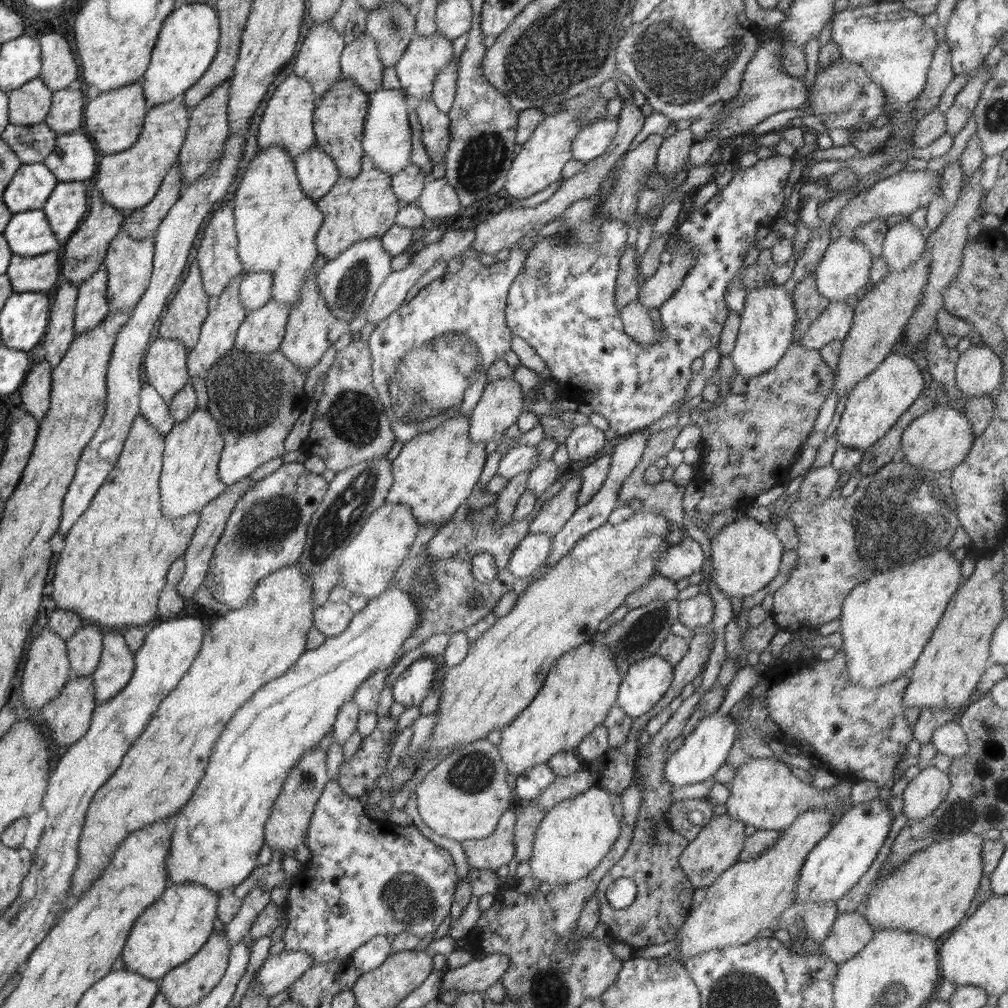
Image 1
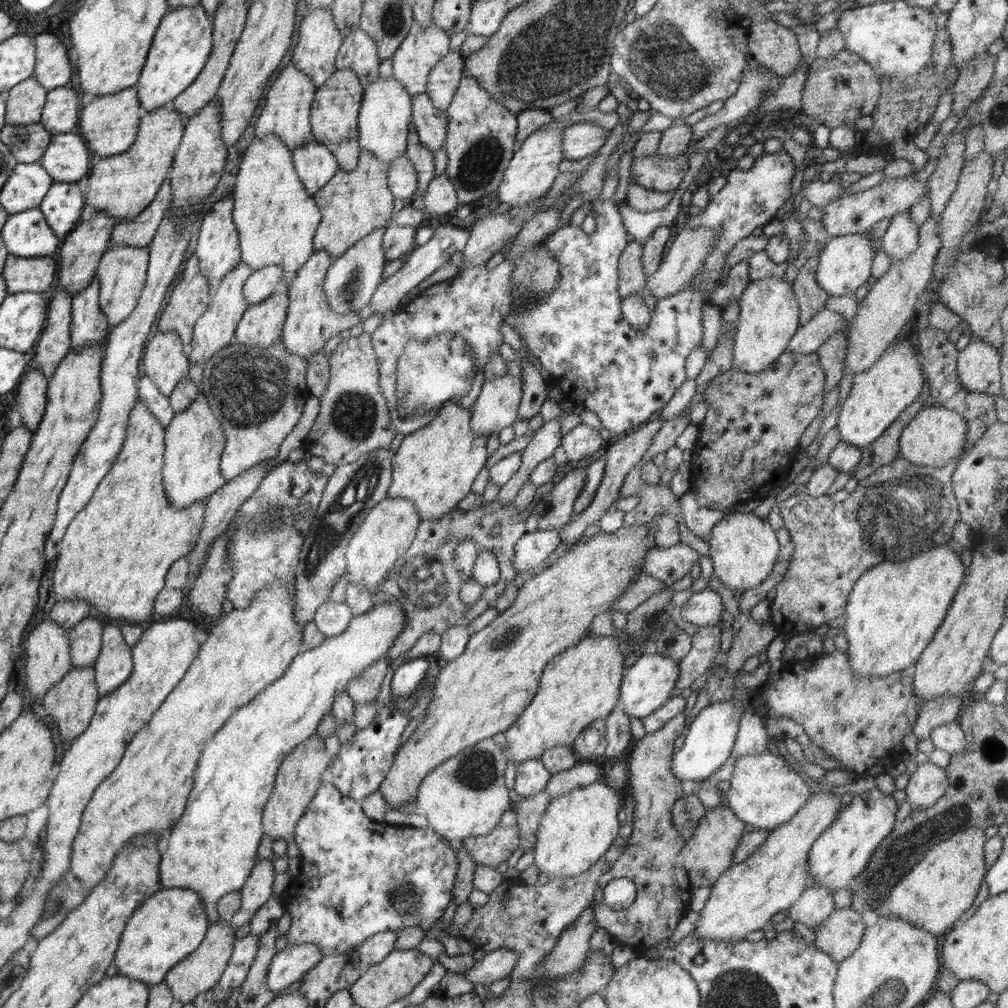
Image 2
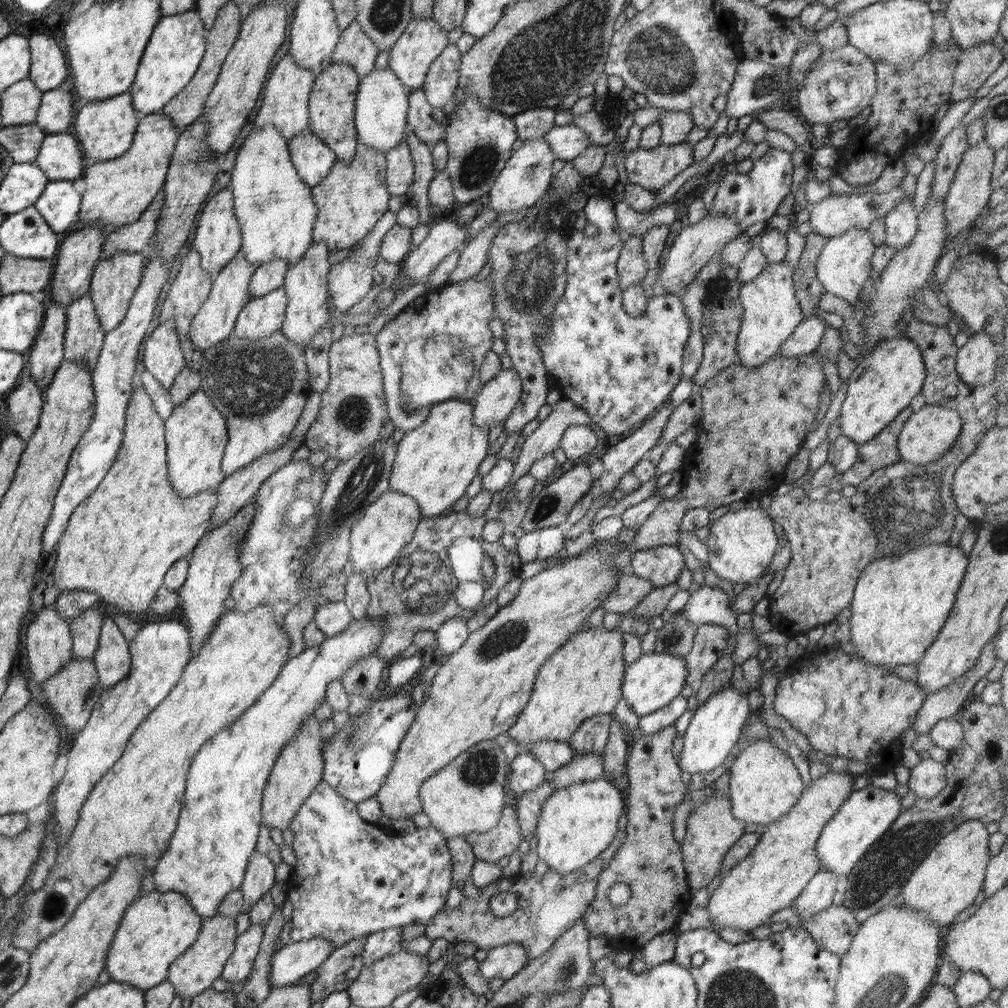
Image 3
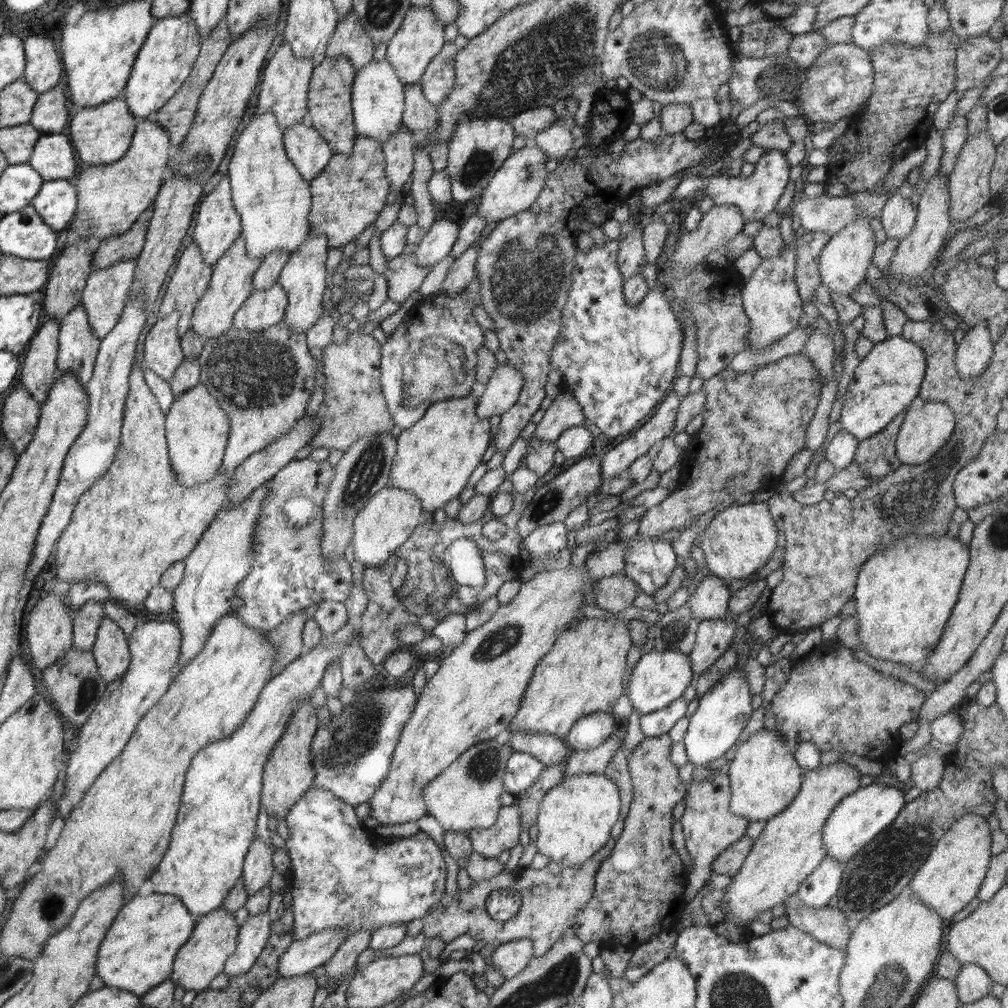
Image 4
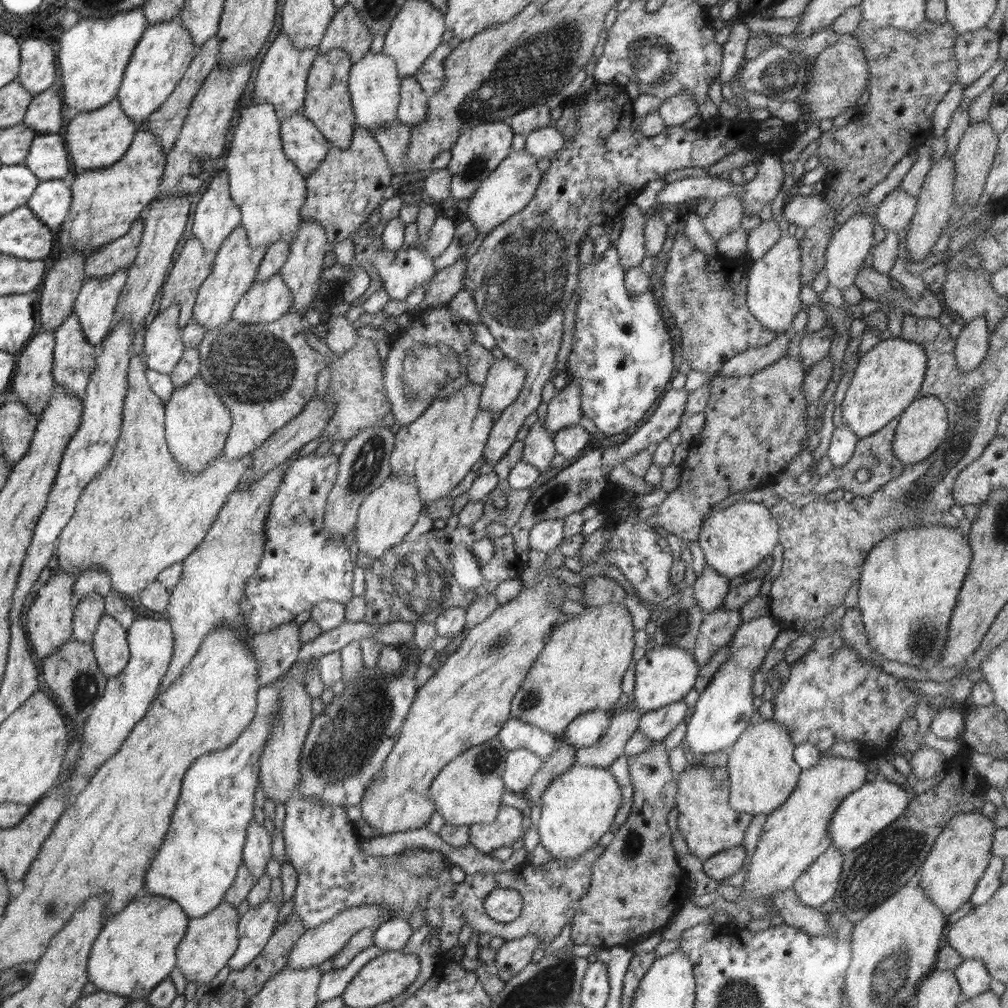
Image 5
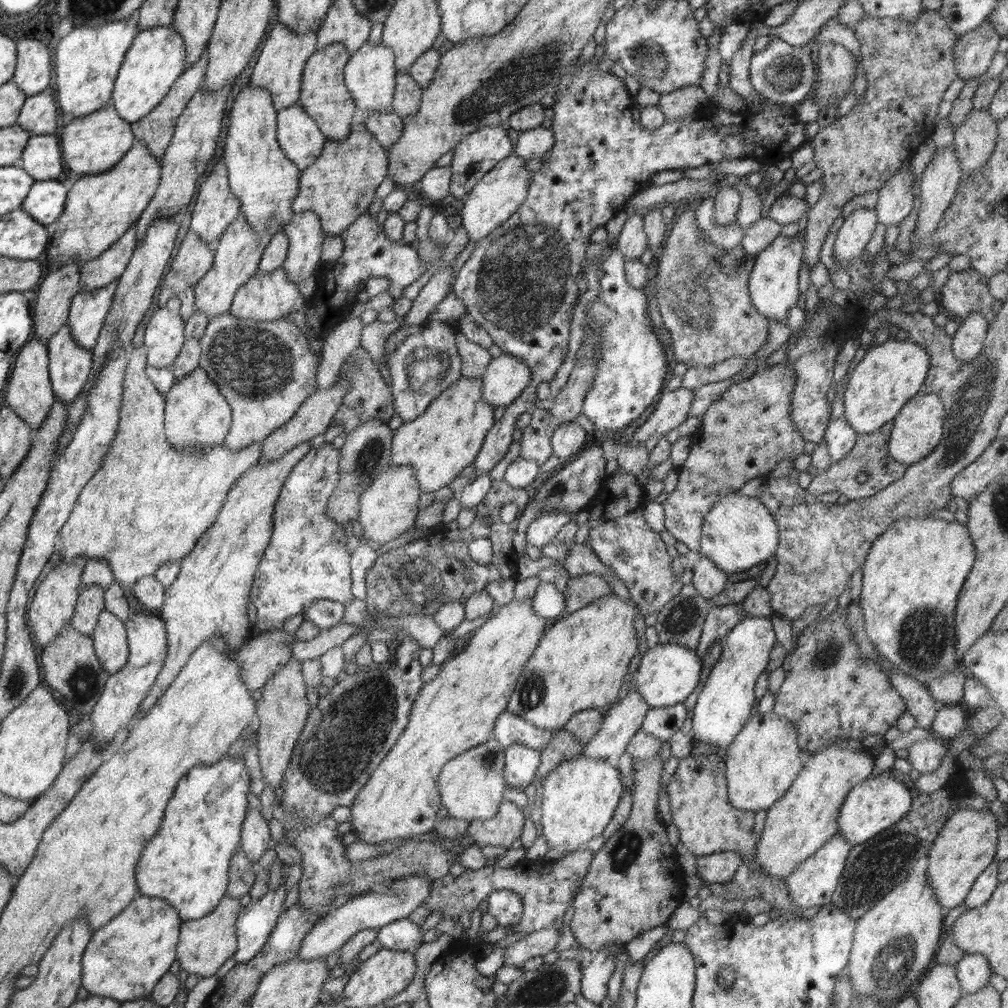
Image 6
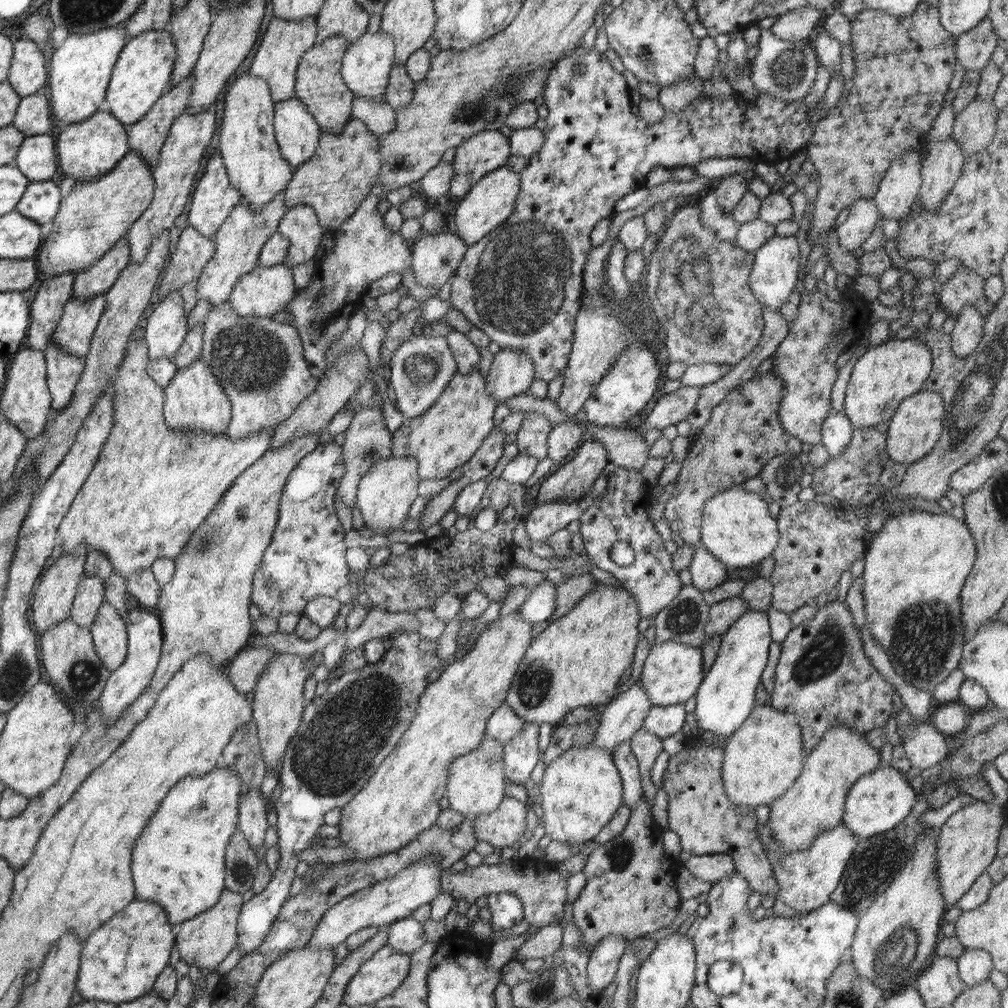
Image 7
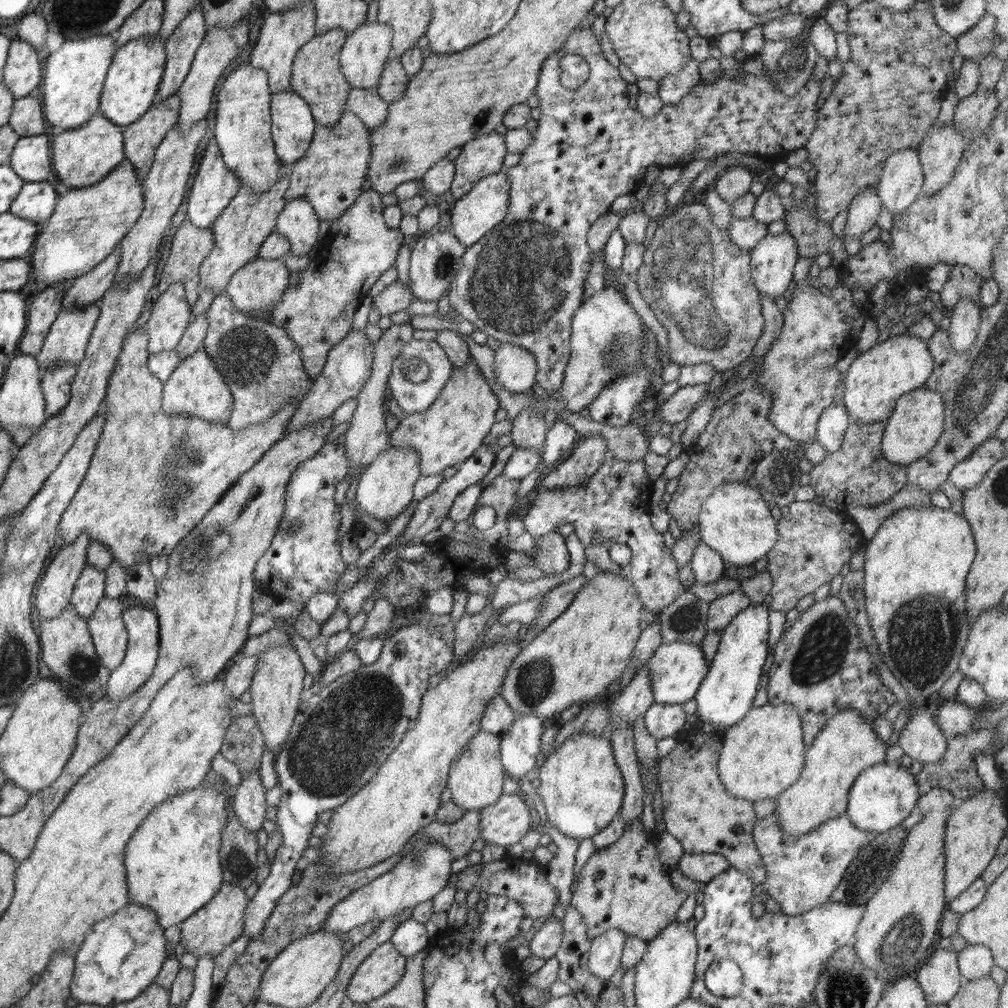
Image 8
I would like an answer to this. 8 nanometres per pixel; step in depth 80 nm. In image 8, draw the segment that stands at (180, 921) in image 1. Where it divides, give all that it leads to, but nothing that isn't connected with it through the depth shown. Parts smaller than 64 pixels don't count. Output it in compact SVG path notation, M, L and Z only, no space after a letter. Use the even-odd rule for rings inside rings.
M130 902L116 915L96 922L73 956L75 967L70 997L79 1003L113 1007L140 996L153 984L164 959L168 958L164 931L151 908Z

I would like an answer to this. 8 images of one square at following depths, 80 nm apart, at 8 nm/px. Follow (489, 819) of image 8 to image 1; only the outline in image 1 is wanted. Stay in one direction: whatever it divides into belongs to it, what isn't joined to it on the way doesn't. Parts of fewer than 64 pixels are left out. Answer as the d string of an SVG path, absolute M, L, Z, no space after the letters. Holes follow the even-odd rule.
M507 810L500 817L494 832L483 839L461 842L468 864L472 869L496 871L514 858L514 829L517 811Z

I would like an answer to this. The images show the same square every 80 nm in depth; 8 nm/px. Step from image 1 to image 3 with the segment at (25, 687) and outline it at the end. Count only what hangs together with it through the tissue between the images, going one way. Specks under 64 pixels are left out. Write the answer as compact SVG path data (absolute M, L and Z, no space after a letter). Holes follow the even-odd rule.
M42 607L36 614L34 621L26 630L26 656L28 656L32 681L43 685L49 676L55 675L70 659L73 659L73 638L68 621L54 607Z

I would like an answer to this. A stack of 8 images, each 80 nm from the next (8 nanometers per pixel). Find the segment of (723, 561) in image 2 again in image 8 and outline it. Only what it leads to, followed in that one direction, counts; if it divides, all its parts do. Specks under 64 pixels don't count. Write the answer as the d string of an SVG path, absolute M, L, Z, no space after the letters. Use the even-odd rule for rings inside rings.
M728 481L715 488L702 504L698 528L700 540L715 550L726 564L744 566L765 558L778 540L777 522L771 516L771 506L761 490L753 489L746 482Z

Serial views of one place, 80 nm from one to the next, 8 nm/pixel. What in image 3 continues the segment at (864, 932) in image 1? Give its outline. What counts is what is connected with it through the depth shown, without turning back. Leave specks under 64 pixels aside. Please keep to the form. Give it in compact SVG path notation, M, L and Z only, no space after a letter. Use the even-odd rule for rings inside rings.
M832 905L822 909L820 914L802 920L802 927L811 935L816 944L836 953L840 958L848 952L853 937L860 930L854 912L844 905Z

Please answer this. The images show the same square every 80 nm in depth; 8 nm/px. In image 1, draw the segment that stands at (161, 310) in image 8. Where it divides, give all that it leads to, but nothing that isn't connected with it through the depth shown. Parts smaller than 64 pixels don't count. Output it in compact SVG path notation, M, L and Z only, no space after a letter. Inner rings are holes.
M158 337L149 344L144 357L146 378L167 405L174 394L188 385L188 349L175 338Z

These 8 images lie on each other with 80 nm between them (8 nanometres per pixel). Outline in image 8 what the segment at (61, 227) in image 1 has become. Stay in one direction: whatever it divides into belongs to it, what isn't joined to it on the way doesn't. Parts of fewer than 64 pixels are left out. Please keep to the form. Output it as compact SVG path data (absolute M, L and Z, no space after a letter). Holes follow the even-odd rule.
M26 181L10 205L9 212L36 224L43 223L51 218L58 197L54 186L47 181Z

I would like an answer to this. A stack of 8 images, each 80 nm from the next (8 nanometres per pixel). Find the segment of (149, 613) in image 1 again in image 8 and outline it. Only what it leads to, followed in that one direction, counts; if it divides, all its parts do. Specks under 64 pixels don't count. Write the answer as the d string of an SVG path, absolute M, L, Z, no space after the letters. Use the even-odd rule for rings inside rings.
M132 326L124 337L122 352L108 382L102 405L106 422L100 442L96 445L84 480L59 524L63 543L71 543L80 533L86 533L91 541L104 544L112 553L113 560L117 560L125 570L136 563L148 563L158 555L169 556L174 547L200 524L227 489L283 438L297 408L293 404L284 406L270 420L237 431L228 428L227 424L212 424L194 416L166 416L162 409L163 384L150 374L148 355L147 330Z

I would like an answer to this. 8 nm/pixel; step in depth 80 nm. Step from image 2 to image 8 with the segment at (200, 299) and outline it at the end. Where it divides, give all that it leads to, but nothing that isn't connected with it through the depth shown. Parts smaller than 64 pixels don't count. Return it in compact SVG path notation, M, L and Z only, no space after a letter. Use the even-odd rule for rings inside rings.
M187 218L183 220L172 238L170 254L164 264L163 272L157 286L157 294L162 294L171 284L182 283L185 288L185 297L190 307L193 307L198 300L200 293L199 268L201 262L208 256L214 246L214 237L210 229L198 228Z

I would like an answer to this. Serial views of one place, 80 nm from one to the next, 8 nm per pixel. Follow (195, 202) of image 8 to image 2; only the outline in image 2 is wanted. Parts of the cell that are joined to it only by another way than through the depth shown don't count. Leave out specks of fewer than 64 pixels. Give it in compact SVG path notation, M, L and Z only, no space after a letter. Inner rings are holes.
M232 193L218 200L202 218L202 226L198 234L198 242L195 255L199 258L200 272L211 284L211 290L223 276L230 272L241 259L241 248L239 245L239 232L233 219L233 195Z

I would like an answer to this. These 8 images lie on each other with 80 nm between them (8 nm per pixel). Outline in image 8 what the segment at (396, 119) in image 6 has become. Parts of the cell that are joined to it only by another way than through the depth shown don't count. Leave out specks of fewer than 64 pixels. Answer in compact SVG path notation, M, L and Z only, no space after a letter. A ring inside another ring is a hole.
M351 87L346 101L346 109L353 112L368 129L378 128L385 123L388 105L374 89Z

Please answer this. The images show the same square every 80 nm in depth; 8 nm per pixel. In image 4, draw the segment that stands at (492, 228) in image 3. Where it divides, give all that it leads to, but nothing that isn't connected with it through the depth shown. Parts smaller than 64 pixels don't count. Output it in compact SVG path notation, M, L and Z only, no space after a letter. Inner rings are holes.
M475 242L466 252L463 252L458 258L452 262L446 278L440 285L441 293L460 292L470 284L470 281L475 278L476 259L479 251L478 242Z

